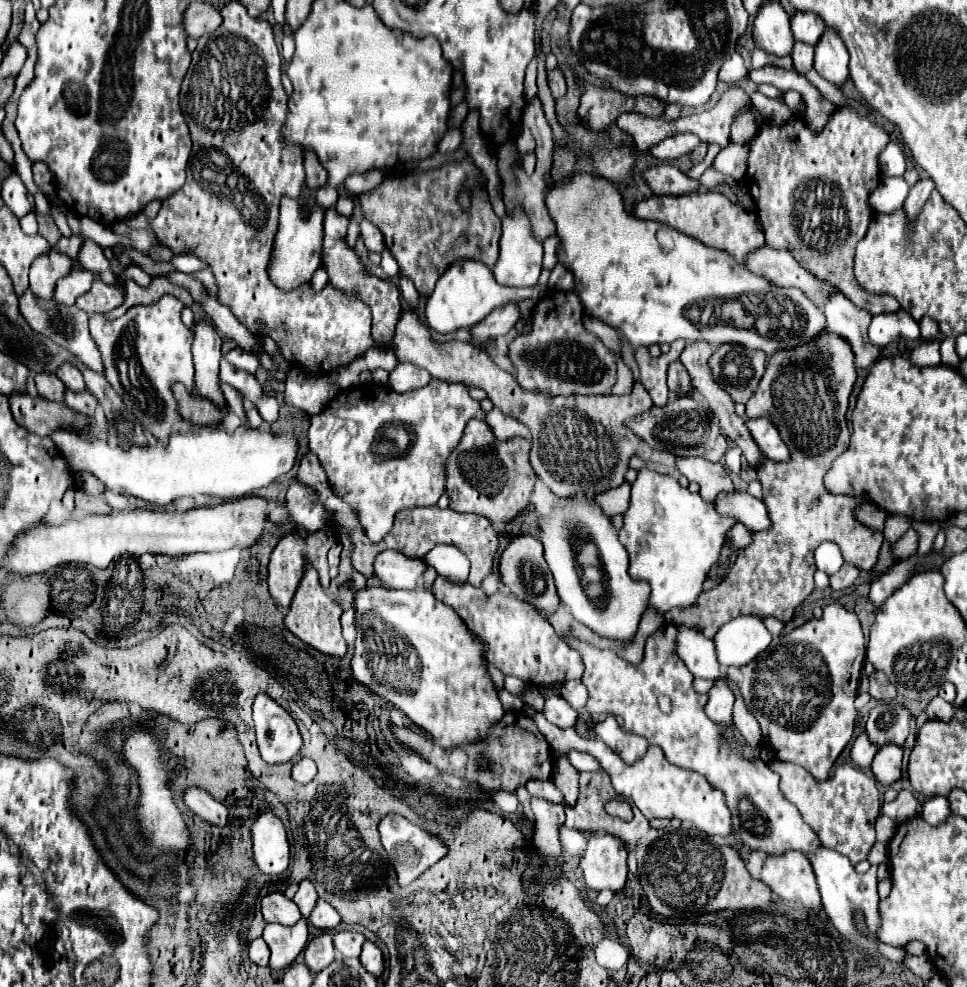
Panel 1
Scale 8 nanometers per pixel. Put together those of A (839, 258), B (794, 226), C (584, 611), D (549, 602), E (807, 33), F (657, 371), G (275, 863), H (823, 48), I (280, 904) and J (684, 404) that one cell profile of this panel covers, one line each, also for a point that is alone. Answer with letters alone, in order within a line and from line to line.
A B
C
D
E
F
G
H
I
J

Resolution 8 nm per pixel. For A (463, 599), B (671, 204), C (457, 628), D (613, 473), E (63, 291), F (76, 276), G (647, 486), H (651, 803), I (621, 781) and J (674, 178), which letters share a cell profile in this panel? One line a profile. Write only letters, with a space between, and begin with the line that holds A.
A
B
C
D
E F
G
H I
J

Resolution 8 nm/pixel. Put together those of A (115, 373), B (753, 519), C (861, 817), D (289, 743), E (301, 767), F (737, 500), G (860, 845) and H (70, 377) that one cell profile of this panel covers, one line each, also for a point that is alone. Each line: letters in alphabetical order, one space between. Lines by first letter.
A
B F
C G
D
E
H

